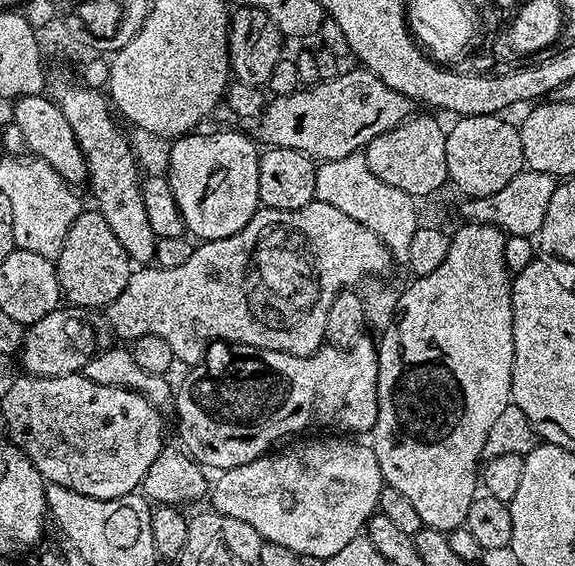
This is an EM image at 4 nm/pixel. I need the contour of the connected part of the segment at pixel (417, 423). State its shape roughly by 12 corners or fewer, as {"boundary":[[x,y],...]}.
{"boundary":[[460,224],[378,338],[369,446],[466,526],[511,403],[508,234]]}

